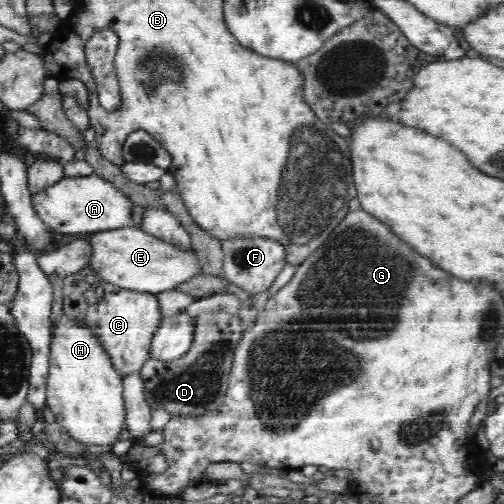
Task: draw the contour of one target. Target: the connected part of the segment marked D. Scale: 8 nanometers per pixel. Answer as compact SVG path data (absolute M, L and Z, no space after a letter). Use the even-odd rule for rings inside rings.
M207 311L197 317L194 344L190 350L180 358L165 361L166 368L160 368L160 359L151 354L141 368L146 383L145 397L152 407L165 407L171 415L186 414L200 416L201 414L216 410L228 397L228 382L234 348L240 340L244 324L239 314L223 311Z

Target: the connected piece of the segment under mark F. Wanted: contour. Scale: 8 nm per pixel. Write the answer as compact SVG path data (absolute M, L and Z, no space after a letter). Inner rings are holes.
M241 235L221 242L221 272L250 295L267 290L287 263L288 247L268 237Z

